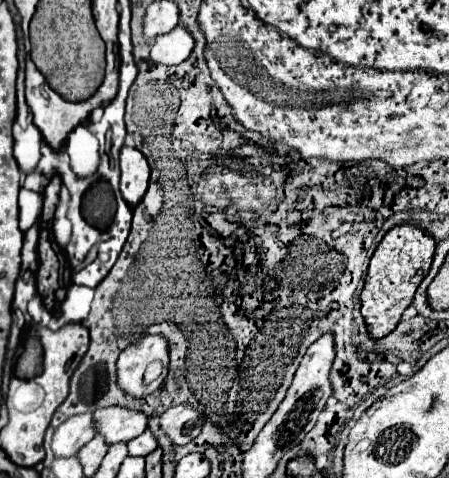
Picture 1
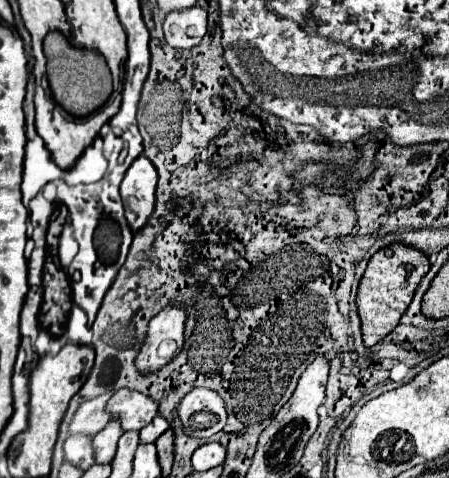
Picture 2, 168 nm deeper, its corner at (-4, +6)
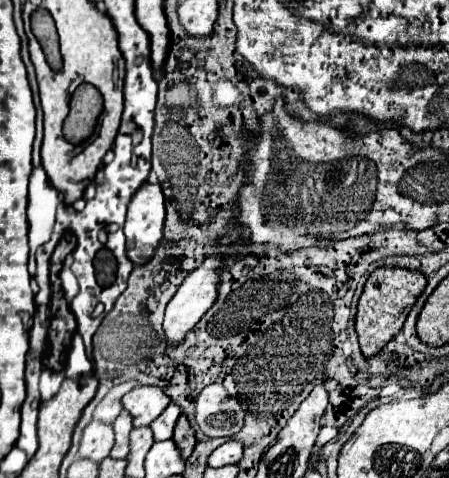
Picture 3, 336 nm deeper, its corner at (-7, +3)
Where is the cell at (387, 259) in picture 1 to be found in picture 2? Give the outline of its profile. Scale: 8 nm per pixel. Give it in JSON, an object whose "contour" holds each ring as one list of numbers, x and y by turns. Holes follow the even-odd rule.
{"contour":[[393,242,371,256,357,292,361,332,367,348,383,340,399,324,399,318,413,300,417,284,427,272,429,272,429,258,419,248,407,246,403,242]]}

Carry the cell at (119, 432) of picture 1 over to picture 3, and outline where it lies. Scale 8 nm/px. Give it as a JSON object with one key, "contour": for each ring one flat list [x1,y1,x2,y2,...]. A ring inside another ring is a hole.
{"contour":[[146,385,126,393,122,405,134,417,134,427,142,427,150,425,168,407,170,401,172,399,160,387]]}

